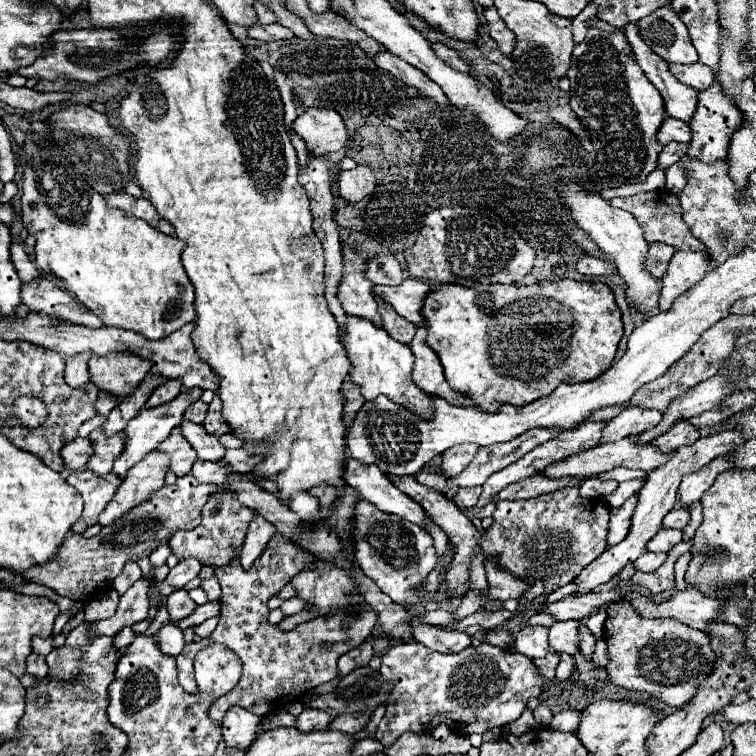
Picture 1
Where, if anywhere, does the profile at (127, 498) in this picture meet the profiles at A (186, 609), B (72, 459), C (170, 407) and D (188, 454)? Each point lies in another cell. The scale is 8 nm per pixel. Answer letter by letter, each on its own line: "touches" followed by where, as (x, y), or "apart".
A: apart
B: apart
C: touches (137, 462)
D: touches (165, 455)

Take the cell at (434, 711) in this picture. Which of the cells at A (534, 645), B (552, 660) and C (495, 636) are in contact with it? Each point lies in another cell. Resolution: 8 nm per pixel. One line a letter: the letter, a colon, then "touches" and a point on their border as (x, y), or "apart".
A: touches (522, 654)
B: touches (539, 672)
C: touches (496, 645)

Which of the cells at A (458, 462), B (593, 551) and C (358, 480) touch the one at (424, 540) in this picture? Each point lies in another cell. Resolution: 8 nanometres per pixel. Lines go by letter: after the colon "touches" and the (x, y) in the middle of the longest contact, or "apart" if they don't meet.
A: apart
B: touches (448, 592)
C: touches (390, 514)

